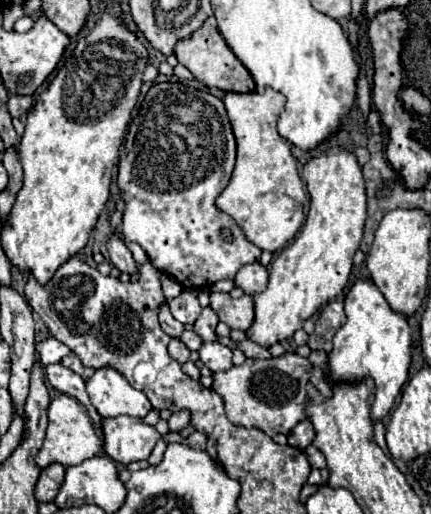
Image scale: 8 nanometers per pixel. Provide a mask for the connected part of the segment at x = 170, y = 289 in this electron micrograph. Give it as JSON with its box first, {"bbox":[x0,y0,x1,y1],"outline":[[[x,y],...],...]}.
{"bbox":[161,274,183,300],"outline":[[[161,274],[161,284],[163,284],[163,292],[165,292],[165,298],[167,300],[173,300],[183,290],[181,284],[173,276],[167,276],[167,274]]]}

